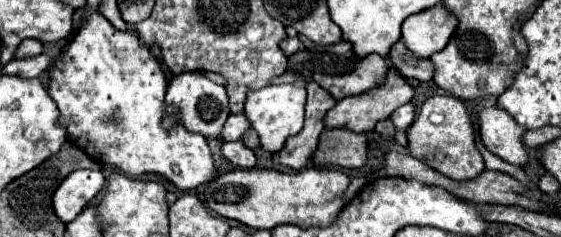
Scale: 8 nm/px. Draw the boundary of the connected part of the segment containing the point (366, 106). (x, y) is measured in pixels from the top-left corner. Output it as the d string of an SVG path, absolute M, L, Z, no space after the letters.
M389 67L387 71L387 77L385 81L375 87L375 89L369 89L367 93L361 93L361 95L351 95L351 97L345 97L341 99L325 117L325 127L347 127L351 131L371 131L377 121L381 119L387 119L399 105L405 105L407 101L413 99L413 87L409 85L409 81L393 67Z

